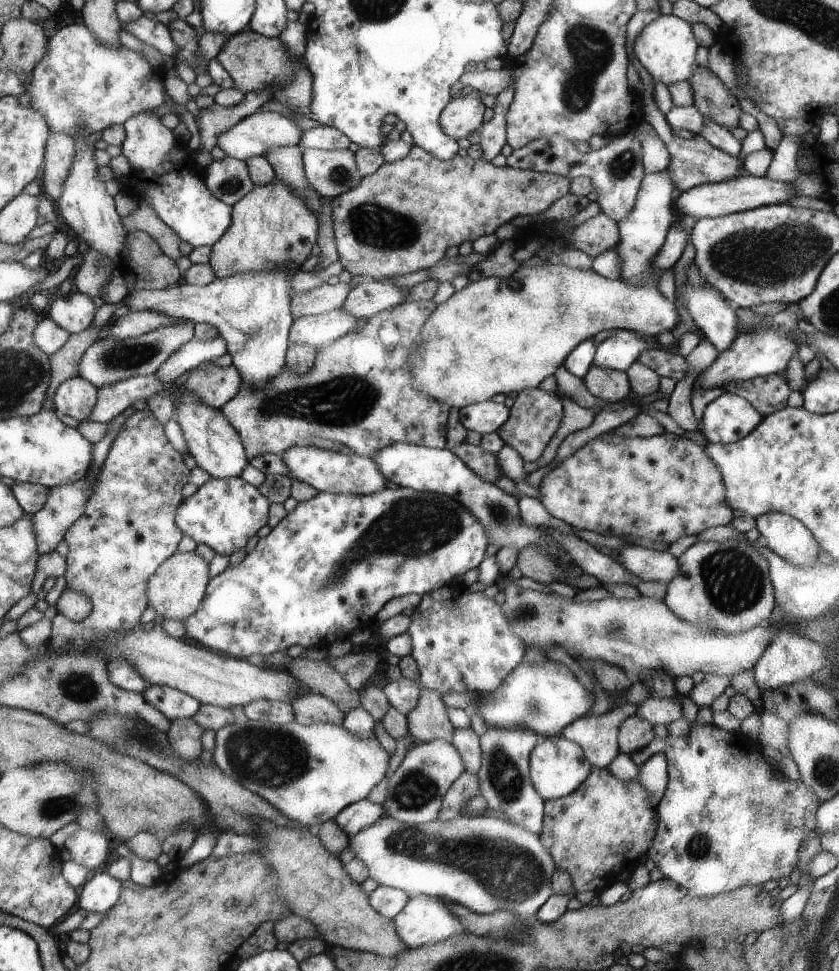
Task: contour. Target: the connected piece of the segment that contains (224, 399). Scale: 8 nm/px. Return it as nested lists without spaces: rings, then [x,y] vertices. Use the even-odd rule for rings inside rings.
[[[233,365],[226,367],[203,366],[193,368],[185,381],[173,388],[170,400],[174,408],[183,399],[197,399],[207,406],[218,408],[231,400],[239,390],[240,374]]]

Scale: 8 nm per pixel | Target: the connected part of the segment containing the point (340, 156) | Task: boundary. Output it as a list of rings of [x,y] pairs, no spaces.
[[[348,149],[301,151],[305,178],[322,199],[335,198],[355,188],[362,179],[354,154]]]

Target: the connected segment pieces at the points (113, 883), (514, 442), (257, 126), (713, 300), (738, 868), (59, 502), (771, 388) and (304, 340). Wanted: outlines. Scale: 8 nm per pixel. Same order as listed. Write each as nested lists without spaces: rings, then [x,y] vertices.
[[[104,870],[104,872],[95,873],[89,878],[80,890],[80,899],[78,900],[78,906],[86,911],[105,913],[111,910],[123,894],[124,881],[116,879],[110,872]]]
[[[539,387],[524,388],[517,393],[512,406],[508,409],[507,420],[494,431],[505,445],[517,452],[523,462],[534,462],[543,454],[563,416],[564,407],[556,393],[539,390]]]
[[[273,111],[258,112],[246,116],[243,120],[228,128],[217,137],[216,145],[223,150],[225,156],[232,159],[244,161],[251,157],[263,155],[270,149],[280,149],[281,147],[290,147],[298,144],[301,138],[299,128],[287,119]]]
[[[686,281],[681,292],[676,292],[674,300],[681,298],[694,324],[701,330],[718,352],[727,350],[738,335],[738,320],[735,310],[719,291],[707,284],[697,287]]]
[[[687,696],[681,698],[680,705],[682,718],[691,722],[689,732],[685,736],[676,737],[669,734],[661,738],[653,736],[643,748],[629,755],[639,768],[648,758],[651,758],[651,755],[655,755],[656,753],[662,754],[665,757],[668,770],[668,781],[663,796],[661,796],[657,805],[657,830],[652,840],[652,846],[648,850],[649,858],[653,861],[654,866],[659,869],[663,878],[672,880],[676,885],[683,887],[689,897],[712,897],[745,885],[761,885],[766,880],[778,881],[779,878],[785,879],[793,868],[795,868],[799,842],[802,842],[802,844],[807,843],[806,832],[809,830],[809,825],[806,822],[804,814],[806,811],[810,811],[813,815],[816,811],[820,802],[815,793],[811,789],[808,789],[800,780],[789,780],[779,770],[773,770],[770,767],[770,763],[763,757],[756,740],[752,740],[748,735],[740,732],[740,730],[726,731],[717,725],[709,723],[698,725],[695,722],[698,706],[693,704],[693,701]]]
[[[84,477],[79,482],[50,489],[50,495],[45,506],[39,512],[36,512],[32,518],[35,521],[36,539],[41,555],[55,551],[59,543],[65,540],[67,531],[73,526],[74,522],[77,522],[83,516],[85,503],[91,499],[95,485],[96,482],[87,483],[86,477]]]
[[[779,373],[727,382],[721,388],[725,393],[733,393],[748,400],[763,417],[785,407],[787,395],[791,391]]]
[[[341,308],[316,315],[305,315],[293,321],[288,332],[288,342],[318,348],[351,332],[359,321],[355,315]]]

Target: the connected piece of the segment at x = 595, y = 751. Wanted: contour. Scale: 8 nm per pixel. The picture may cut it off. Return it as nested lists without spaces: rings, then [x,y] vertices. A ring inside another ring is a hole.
[[[633,703],[621,704],[600,715],[583,715],[561,730],[560,735],[580,745],[588,763],[593,767],[606,767],[620,752],[619,728],[631,716],[635,716]]]

